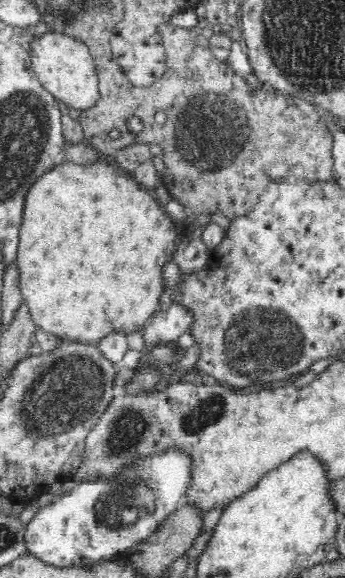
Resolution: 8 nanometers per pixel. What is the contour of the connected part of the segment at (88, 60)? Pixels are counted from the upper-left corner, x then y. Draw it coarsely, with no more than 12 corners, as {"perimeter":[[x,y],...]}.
{"perimeter":[[57,30],[32,37],[41,85],[78,111],[98,101],[87,42]]}

